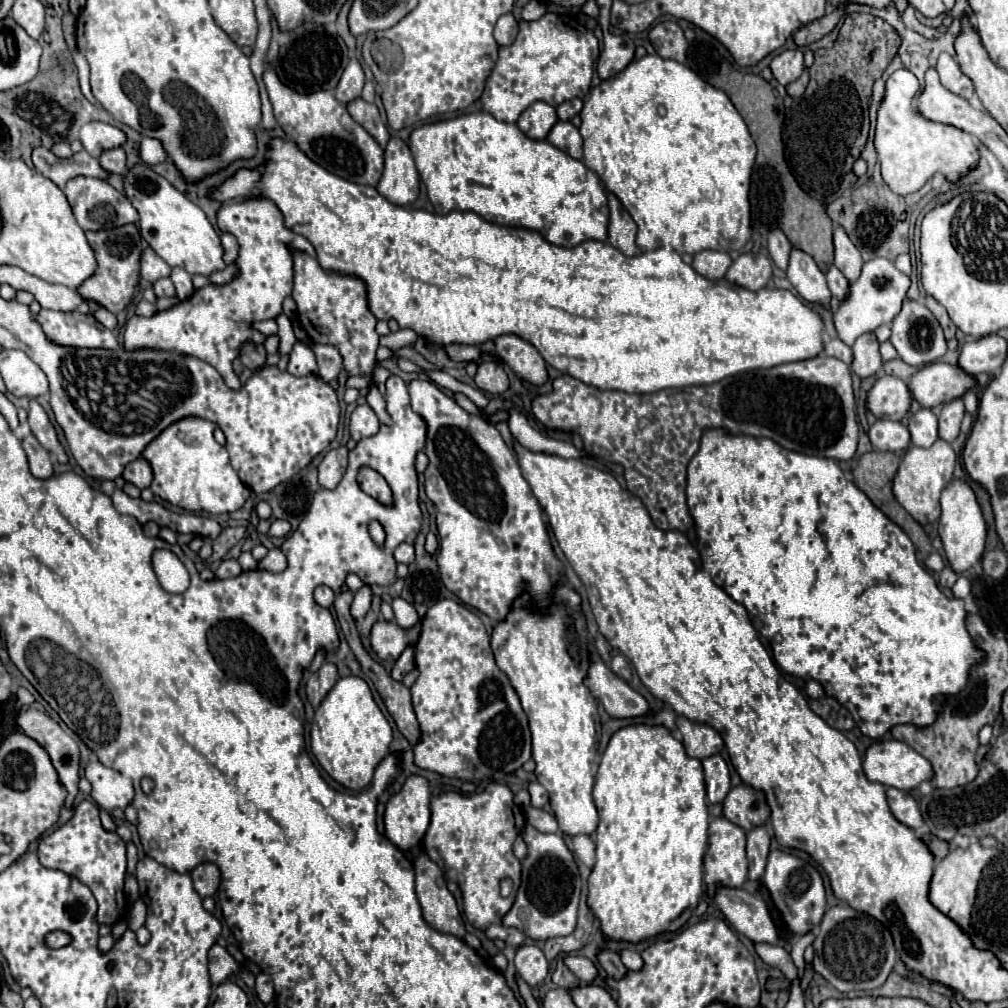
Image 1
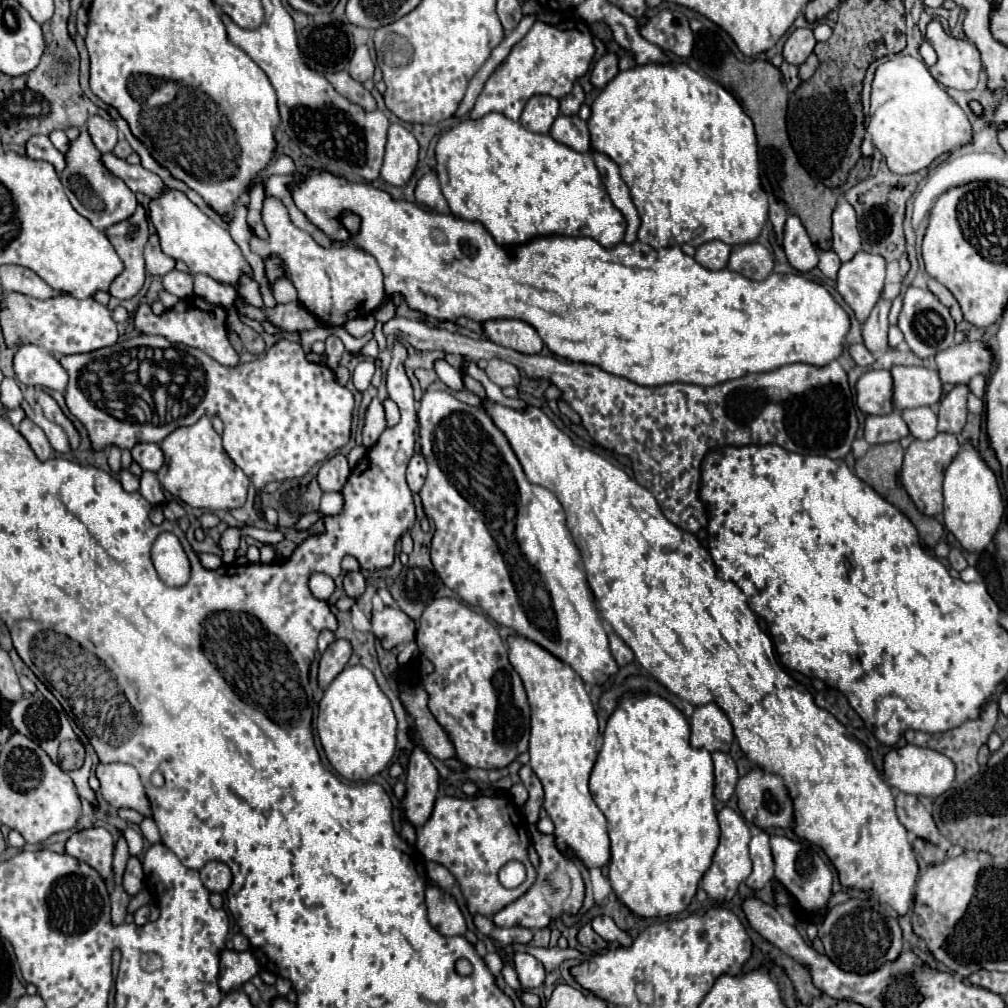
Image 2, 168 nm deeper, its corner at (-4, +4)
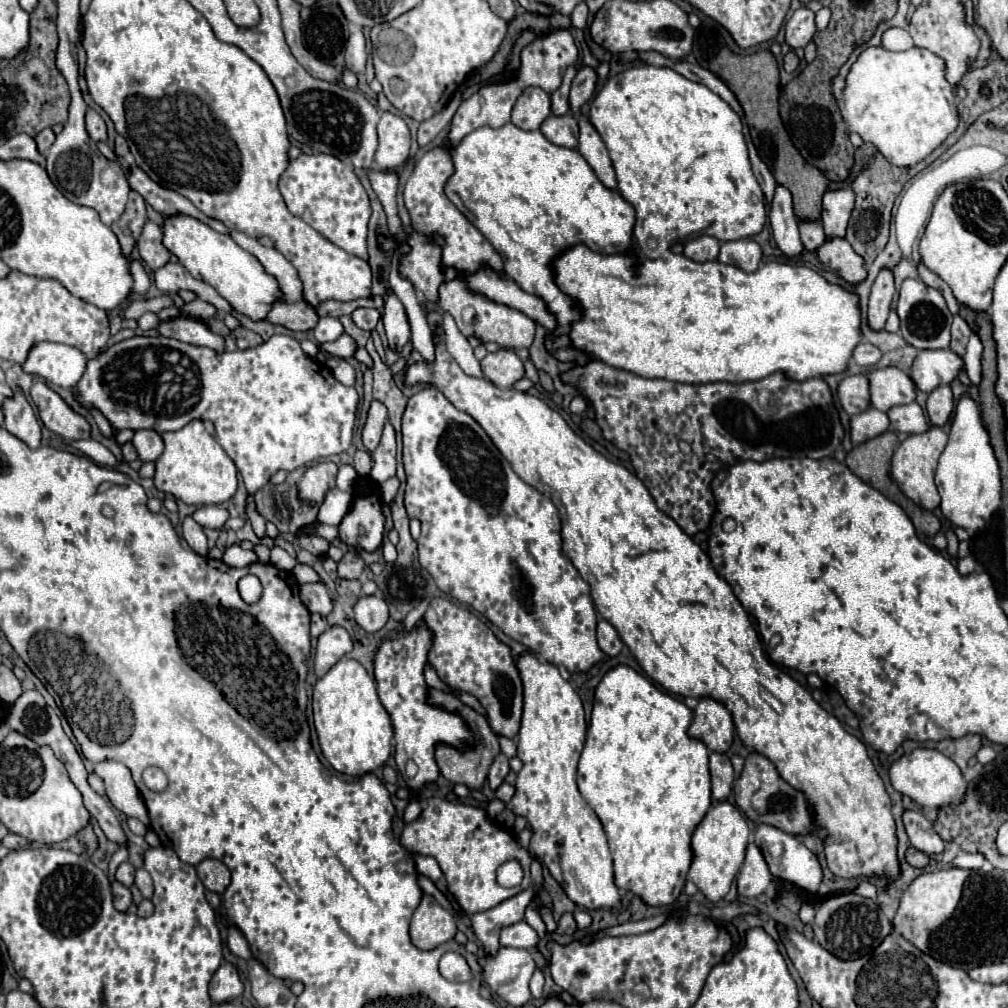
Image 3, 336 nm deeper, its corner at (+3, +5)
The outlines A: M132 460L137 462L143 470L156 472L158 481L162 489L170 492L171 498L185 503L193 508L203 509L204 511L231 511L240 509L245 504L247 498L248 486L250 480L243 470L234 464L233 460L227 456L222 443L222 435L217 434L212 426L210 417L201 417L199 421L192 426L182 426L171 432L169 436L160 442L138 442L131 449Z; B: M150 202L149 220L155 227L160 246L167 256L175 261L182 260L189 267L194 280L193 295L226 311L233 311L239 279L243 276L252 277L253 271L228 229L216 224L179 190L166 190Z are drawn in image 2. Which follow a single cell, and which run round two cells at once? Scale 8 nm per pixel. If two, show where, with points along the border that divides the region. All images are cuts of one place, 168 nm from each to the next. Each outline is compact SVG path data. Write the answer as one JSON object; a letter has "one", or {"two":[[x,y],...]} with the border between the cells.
{"A":{"two":[[159,444],[164,461],[156,473]]},"B":{"two":[[192,275],[195,273],[206,273],[215,280],[231,285],[235,289]]}}

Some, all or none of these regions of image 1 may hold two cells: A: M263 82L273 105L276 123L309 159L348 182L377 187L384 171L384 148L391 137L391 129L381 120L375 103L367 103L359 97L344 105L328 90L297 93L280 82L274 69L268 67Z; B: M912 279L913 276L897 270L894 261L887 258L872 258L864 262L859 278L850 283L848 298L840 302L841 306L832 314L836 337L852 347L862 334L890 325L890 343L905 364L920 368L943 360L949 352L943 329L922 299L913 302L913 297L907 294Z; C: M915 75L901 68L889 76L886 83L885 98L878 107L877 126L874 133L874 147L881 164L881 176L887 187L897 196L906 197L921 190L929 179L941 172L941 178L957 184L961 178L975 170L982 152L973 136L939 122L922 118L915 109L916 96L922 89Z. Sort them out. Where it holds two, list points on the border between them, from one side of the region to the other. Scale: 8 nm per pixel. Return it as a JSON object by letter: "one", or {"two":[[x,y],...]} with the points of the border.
{"A":{"two":[[346,105],[348,113],[383,149]]},"B":{"two":[[910,297],[903,302],[901,309],[894,316],[890,325]]},"C":"one"}

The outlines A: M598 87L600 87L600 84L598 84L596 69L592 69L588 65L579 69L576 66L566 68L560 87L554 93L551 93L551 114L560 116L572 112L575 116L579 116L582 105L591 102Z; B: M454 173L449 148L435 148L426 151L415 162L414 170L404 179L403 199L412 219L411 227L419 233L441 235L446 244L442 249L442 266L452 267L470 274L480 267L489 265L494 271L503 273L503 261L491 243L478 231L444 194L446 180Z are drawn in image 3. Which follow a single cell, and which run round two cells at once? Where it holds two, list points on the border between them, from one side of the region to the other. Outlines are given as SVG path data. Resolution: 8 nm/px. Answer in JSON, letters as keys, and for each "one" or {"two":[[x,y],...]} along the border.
{"A":{"two":[[578,69],[573,76],[569,88],[568,99],[571,111]]},"B":"one"}

